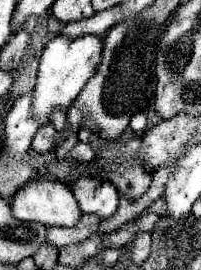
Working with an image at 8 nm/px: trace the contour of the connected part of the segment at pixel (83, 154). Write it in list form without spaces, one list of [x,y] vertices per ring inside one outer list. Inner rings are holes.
[[[77,143],[77,145],[69,151],[67,159],[75,159],[75,163],[89,163],[89,161],[95,159],[95,153],[93,153],[93,149],[91,149],[87,143]]]

